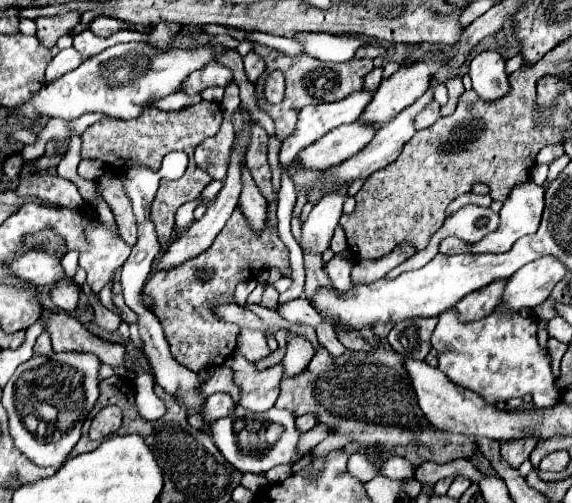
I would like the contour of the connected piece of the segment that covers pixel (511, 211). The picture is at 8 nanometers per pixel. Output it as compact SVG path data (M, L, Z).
M527 182L527 184L521 184L517 188L513 188L513 192L509 194L507 202L503 204L500 212L500 224L499 228L491 234L487 234L481 242L477 244L467 244L463 240L455 240L455 238L445 238L441 240L439 244L439 252L441 254L485 254L485 252L507 252L515 240L523 238L523 236L529 236L529 234L535 234L539 224L541 224L541 214L543 214L543 206L545 206L545 188L543 186L537 186L533 182Z

